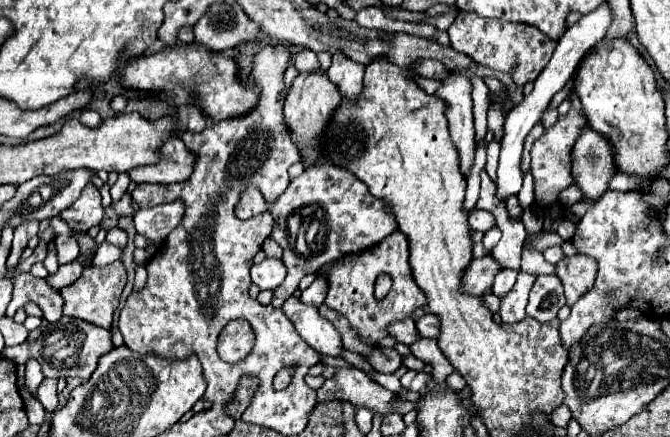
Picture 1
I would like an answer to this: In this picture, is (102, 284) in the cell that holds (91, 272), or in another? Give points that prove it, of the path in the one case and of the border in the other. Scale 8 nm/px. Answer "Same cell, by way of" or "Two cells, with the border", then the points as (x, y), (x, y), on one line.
Same cell, by way of (95, 279)

